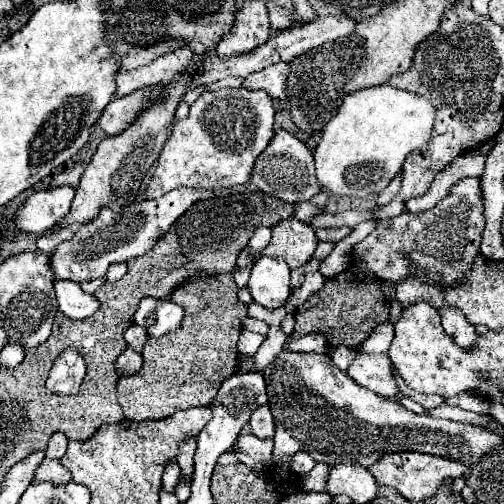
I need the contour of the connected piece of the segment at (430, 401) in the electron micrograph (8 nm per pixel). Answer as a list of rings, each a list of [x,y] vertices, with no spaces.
[[[396,377],[396,379],[398,379],[398,389],[400,389],[400,393],[402,393],[402,395],[410,397],[412,400],[427,409],[431,409],[445,403],[445,399],[440,395],[416,393],[414,390],[410,389],[408,385],[404,385],[404,381],[402,381],[400,377]]]

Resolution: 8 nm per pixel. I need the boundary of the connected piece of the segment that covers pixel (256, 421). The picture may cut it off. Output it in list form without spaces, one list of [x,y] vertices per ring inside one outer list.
[[[268,405],[258,407],[252,413],[248,425],[250,425],[250,433],[258,439],[272,439],[274,437],[274,419],[272,419],[272,413],[270,413]]]

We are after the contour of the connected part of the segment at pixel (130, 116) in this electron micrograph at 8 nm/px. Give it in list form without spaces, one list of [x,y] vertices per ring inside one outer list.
[[[152,87],[150,93],[146,89],[140,89],[140,91],[134,91],[126,97],[122,97],[122,99],[114,99],[102,111],[102,115],[98,119],[98,125],[106,131],[106,135],[122,133],[134,121],[138,111],[142,111],[142,107],[154,97],[160,97],[158,87]]]

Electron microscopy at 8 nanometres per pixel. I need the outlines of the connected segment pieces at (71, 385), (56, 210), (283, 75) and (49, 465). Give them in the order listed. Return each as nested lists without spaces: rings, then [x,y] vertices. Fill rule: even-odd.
[[[68,347],[54,361],[50,375],[48,375],[48,381],[46,381],[46,387],[52,393],[76,395],[82,381],[84,381],[84,375],[86,375],[84,357],[76,349]]]
[[[56,187],[30,195],[16,213],[16,229],[42,235],[52,229],[52,225],[58,225],[70,211],[72,189],[74,187]]]
[[[276,63],[276,65],[270,65],[268,69],[262,69],[258,73],[248,75],[244,79],[244,87],[262,89],[272,99],[288,101],[288,93],[286,93],[288,77],[290,77],[290,65],[288,63]]]
[[[44,459],[36,473],[34,473],[34,483],[42,483],[42,481],[48,481],[48,483],[68,483],[72,479],[72,475],[58,463],[58,461],[48,461]]]

